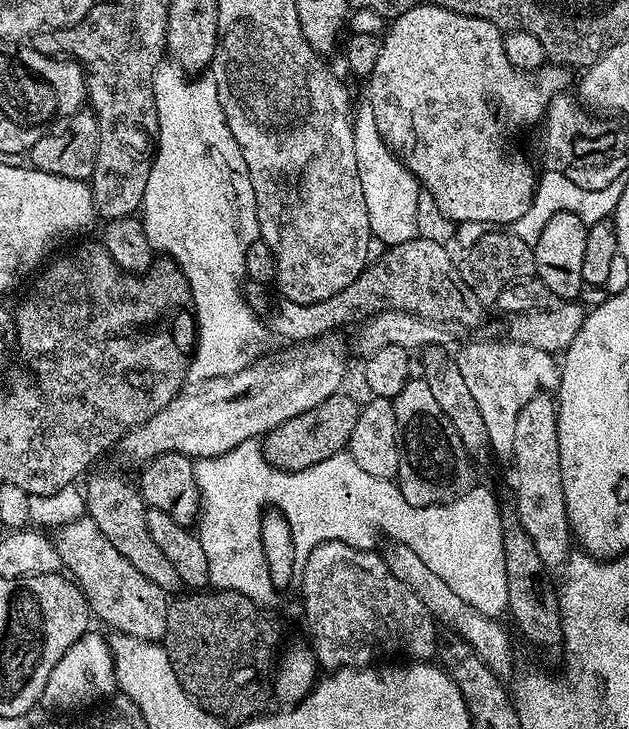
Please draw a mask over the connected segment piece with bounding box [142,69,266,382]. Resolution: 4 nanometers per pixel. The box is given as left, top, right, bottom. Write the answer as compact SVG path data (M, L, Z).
M161 69L160 74L154 78L154 106L158 114L158 130L156 132L156 155L152 158L150 166L150 178L146 178L146 190L144 191L144 203L142 205L142 223L144 233L150 242L150 246L179 268L180 273L188 280L190 294L196 314L196 346L188 366L188 380L192 382L203 382L213 380L216 376L233 376L235 372L241 372L248 367L253 359L252 347L266 336L266 329L260 319L250 310L250 306L244 297L242 281L245 279L244 263L246 262L246 250L255 240L260 239L260 227L258 226L258 214L256 213L256 199L254 198L254 186L250 182L250 174L246 170L246 162L242 158L242 152L233 144L229 135L229 127L220 114L216 105L216 96L213 95L213 87L200 87L200 85L186 86L186 81L180 75L179 69Z

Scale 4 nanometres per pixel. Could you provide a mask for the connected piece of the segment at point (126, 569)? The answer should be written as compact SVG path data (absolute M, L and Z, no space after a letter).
M86 514L69 524L61 523L54 536L60 563L79 584L88 599L93 617L109 624L112 632L121 632L143 640L163 641L166 634L166 614L170 603L169 593L162 591L150 578L134 570L118 549L98 530L96 523Z

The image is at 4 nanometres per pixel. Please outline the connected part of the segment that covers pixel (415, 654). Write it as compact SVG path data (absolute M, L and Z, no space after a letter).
M326 542L325 544L318 545L317 548L315 548L312 553L306 557L302 561L302 576L304 572L304 616L306 619L308 619L308 632L310 635L312 635L312 641L310 641L310 647L313 652L316 654L316 663L317 665L323 666L325 664L325 669L328 670L335 670L337 668L362 668L368 665L371 665L373 663L372 656L370 653L368 653L368 648L377 648L380 652L401 652L402 655L408 656L404 658L411 658L413 661L416 662L428 662L433 659L437 655L438 652L438 635L436 636L436 629L438 629L438 624L436 620L433 619L431 613L428 612L426 606L422 604L418 600L418 598L415 596L414 593L410 591L406 586L402 586L402 582L398 582L398 578L394 578L394 574L390 574L390 570L388 569L388 565L384 563L384 557L383 555L377 554L375 551L372 550L365 550L362 548L355 548L354 546L346 546L342 542Z

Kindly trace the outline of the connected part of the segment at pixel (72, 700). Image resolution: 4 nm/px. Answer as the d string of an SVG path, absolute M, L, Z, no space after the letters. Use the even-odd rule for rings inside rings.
M89 630L82 638L78 638L78 642L74 642L74 646L70 646L70 650L66 650L66 654L62 654L62 658L58 658L58 666L50 670L50 678L46 678L46 690L40 696L40 704L56 712L72 712L87 704L99 705L107 701L117 688L114 658L108 649L108 641L95 630Z

